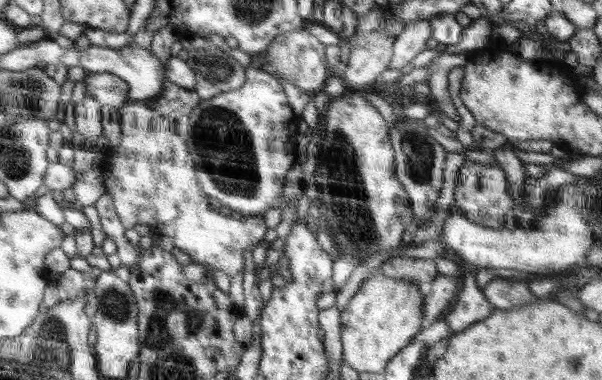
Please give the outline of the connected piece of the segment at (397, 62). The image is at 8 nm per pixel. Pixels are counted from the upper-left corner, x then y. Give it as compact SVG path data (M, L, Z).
M419 20L396 36L389 66L391 70L402 70L419 52L423 52L426 48L425 42L431 38L430 28L429 21Z

